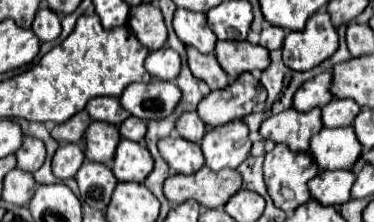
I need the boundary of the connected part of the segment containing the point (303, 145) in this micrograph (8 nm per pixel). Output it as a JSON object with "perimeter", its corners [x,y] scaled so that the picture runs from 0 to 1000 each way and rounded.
{"perimeter":[[[858,482],[821,509],[767,491],[698,554],[693,599],[735,644],[762,644],[778,680],[826,680],[826,626],[864,572]]]}

